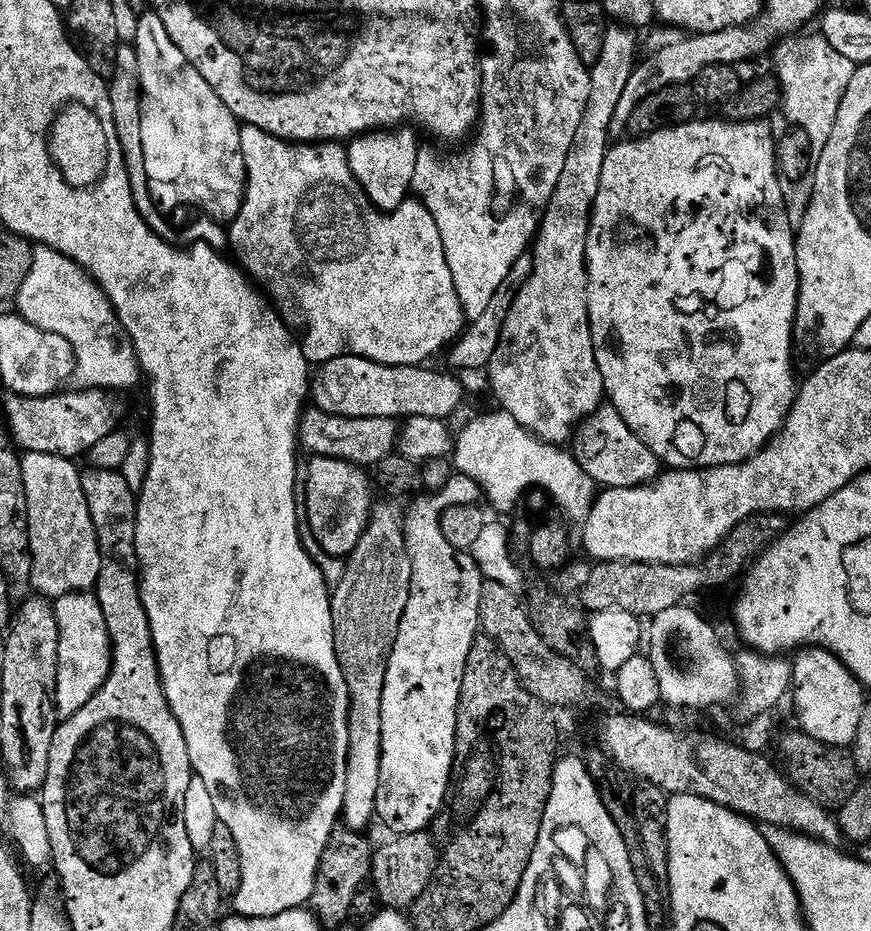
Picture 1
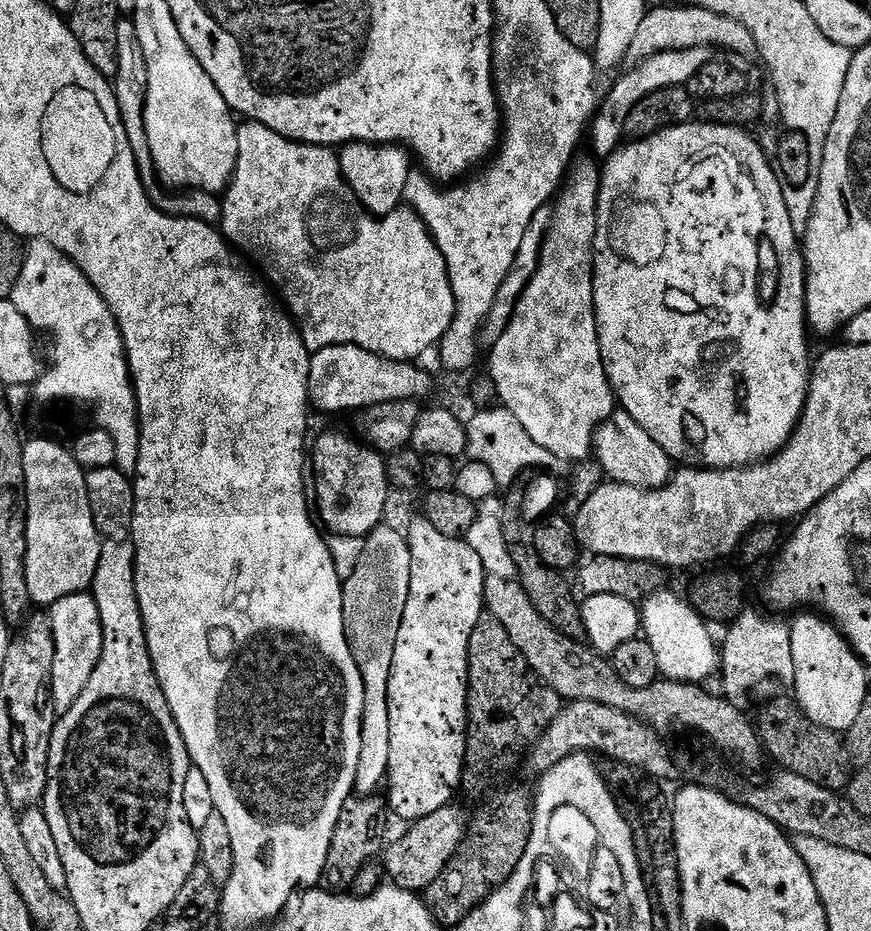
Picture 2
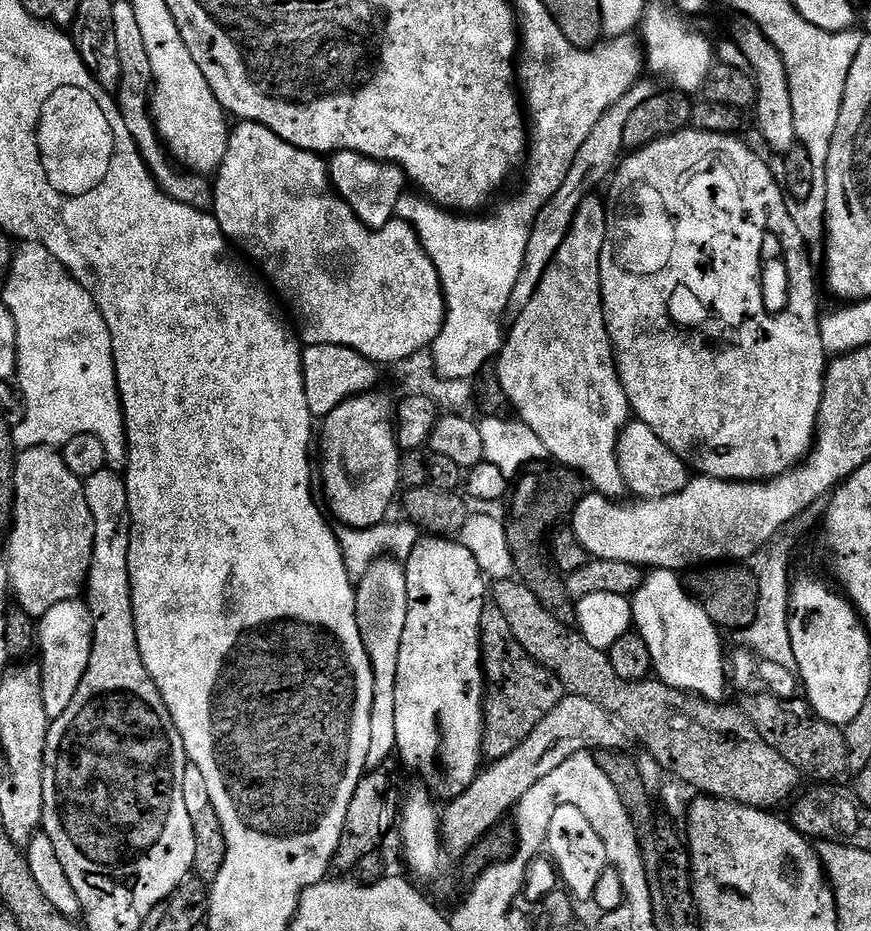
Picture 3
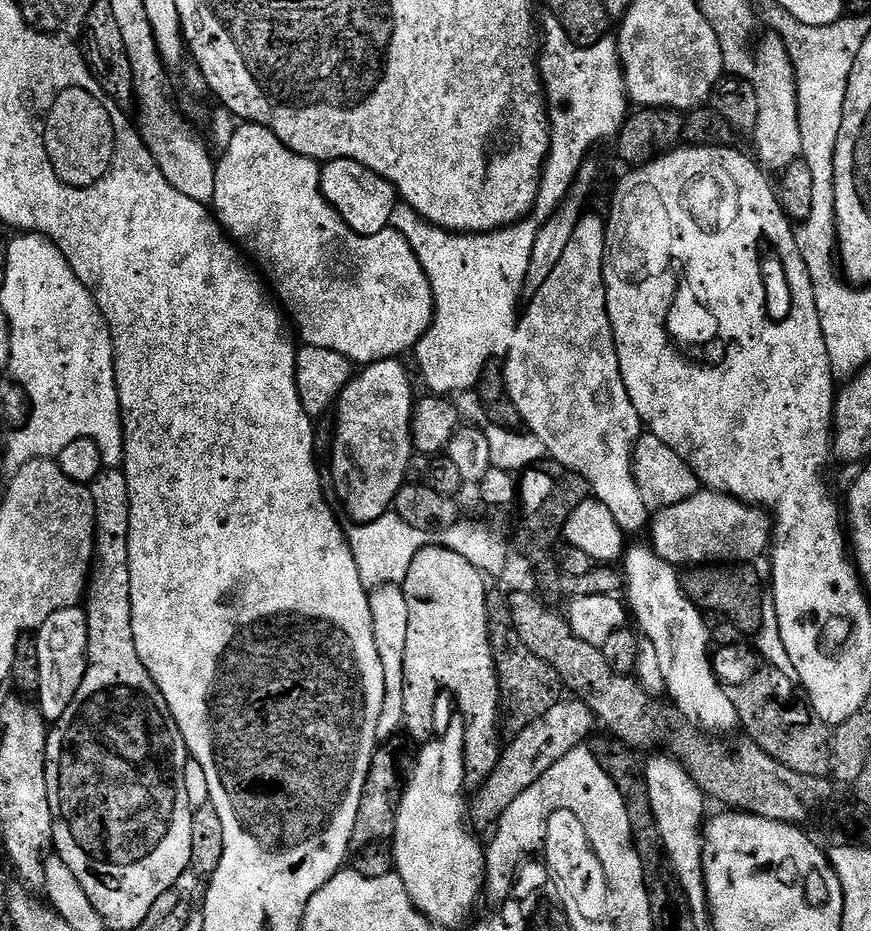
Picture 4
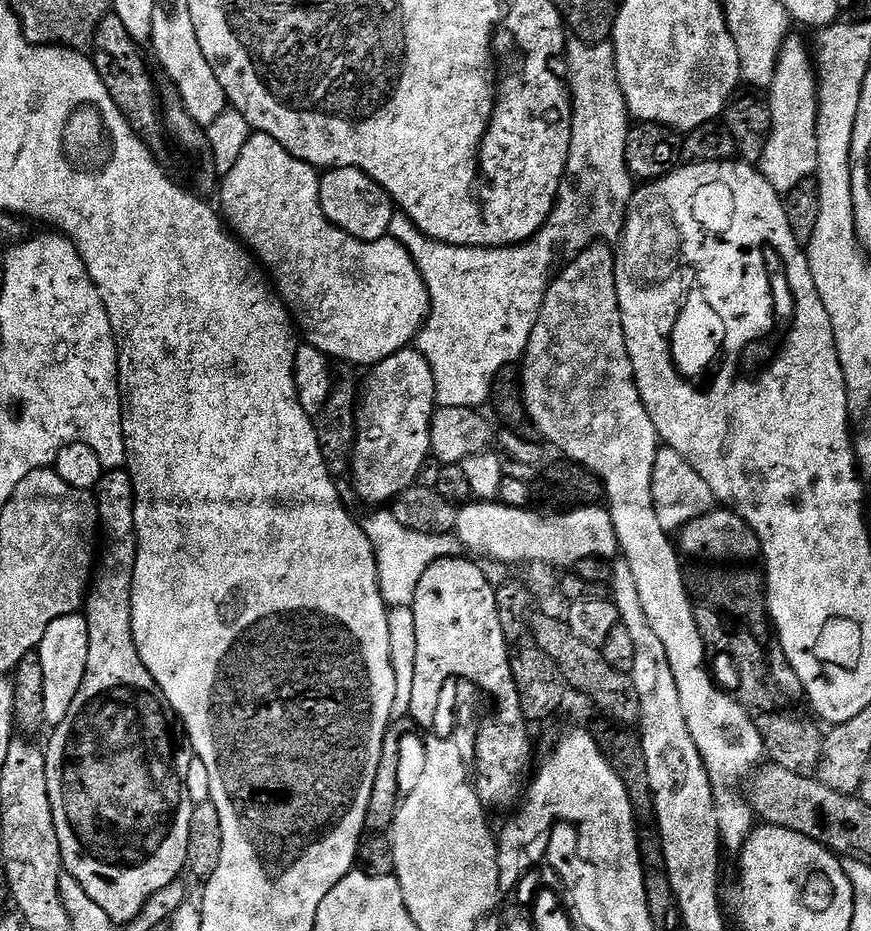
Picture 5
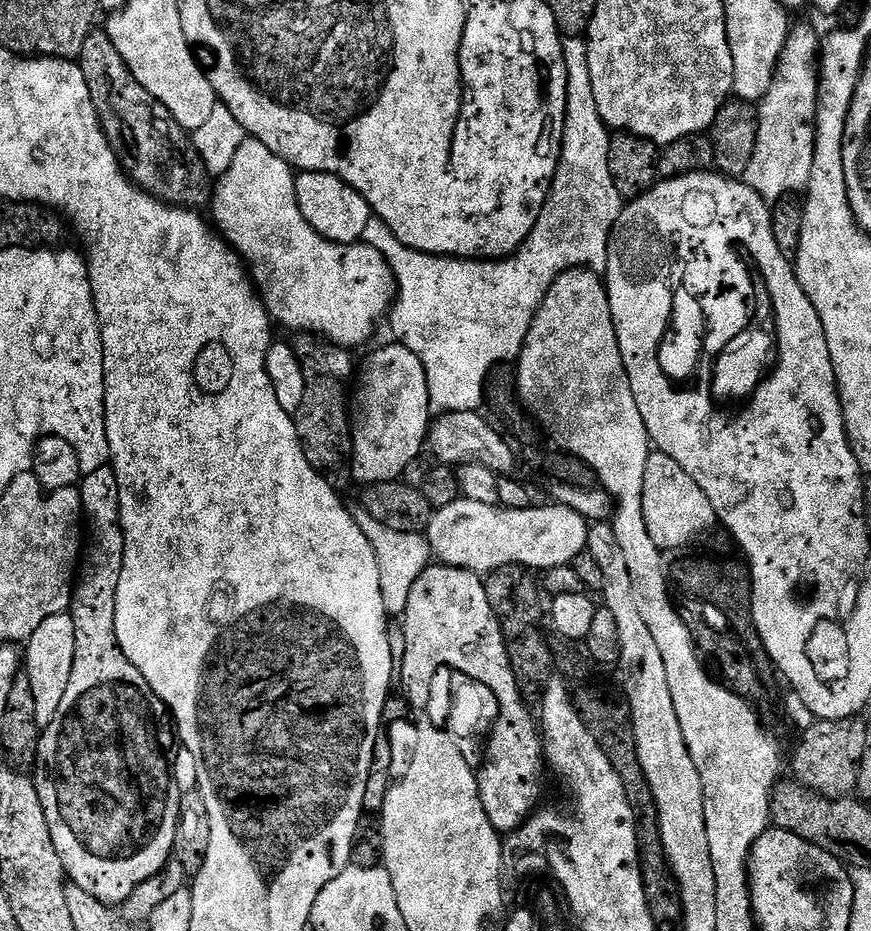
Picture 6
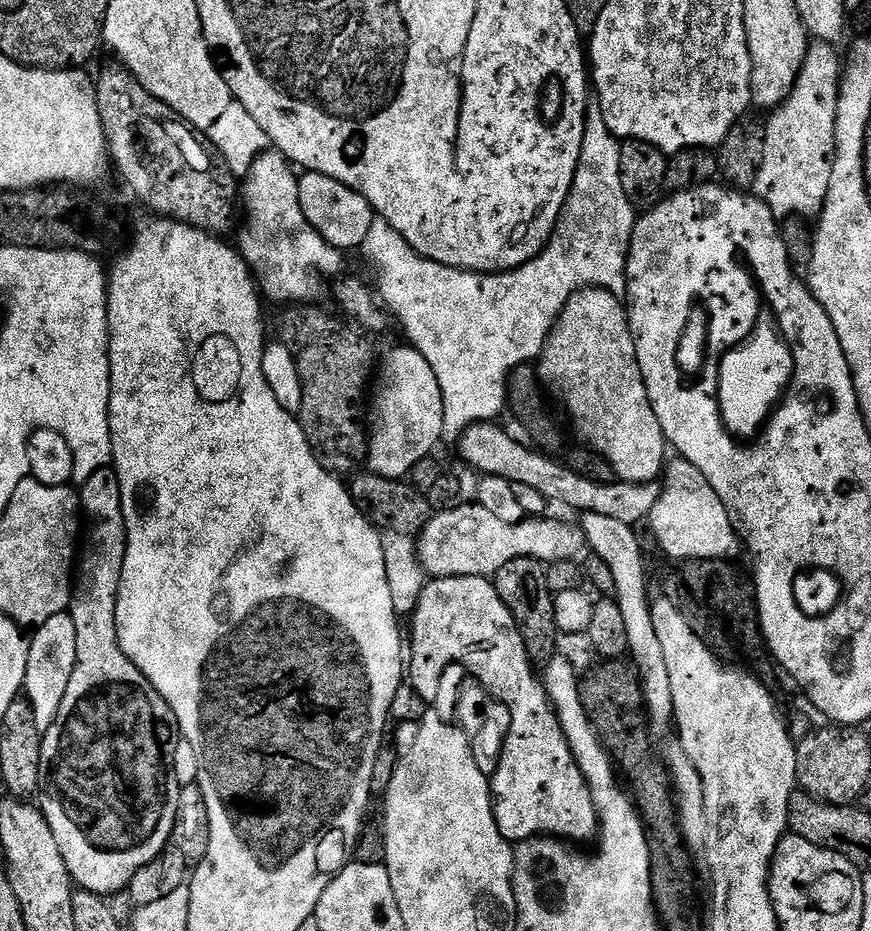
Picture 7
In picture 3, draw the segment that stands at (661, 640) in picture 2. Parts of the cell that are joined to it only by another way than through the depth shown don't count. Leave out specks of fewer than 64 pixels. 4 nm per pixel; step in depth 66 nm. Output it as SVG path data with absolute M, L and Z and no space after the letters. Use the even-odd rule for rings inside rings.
M669 568L649 571L631 597L631 602L632 623L635 631L639 632L646 642L646 646L650 646L650 658L658 679L679 692L690 692L693 696L700 696L709 702L723 701L724 680L726 684L726 652L724 656L724 648L720 645L721 629L717 628L714 621L708 617L706 610L702 610L698 601L689 596L681 577Z

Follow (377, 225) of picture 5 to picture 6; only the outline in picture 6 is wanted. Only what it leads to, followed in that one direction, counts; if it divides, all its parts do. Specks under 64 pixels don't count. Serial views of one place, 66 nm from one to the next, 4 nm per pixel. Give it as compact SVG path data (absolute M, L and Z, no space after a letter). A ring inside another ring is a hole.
M301 171L296 177L296 201L300 212L320 236L336 244L355 244L365 239L364 231L374 220L374 213L366 198L345 180L325 172Z

